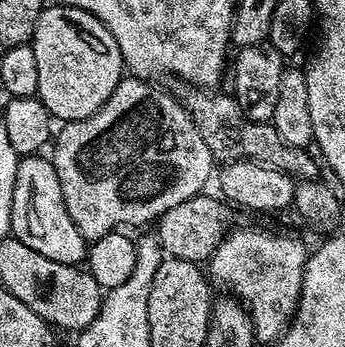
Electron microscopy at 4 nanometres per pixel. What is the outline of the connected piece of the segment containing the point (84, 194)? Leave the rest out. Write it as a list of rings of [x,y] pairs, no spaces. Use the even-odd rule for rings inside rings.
[[[125,77],[120,80],[120,84],[116,86],[114,93],[110,93],[107,101],[94,113],[90,113],[90,117],[82,117],[73,123],[65,122],[61,126],[64,128],[61,131],[59,128],[55,132],[54,142],[50,147],[50,158],[54,169],[58,173],[58,181],[62,185],[62,197],[66,201],[66,209],[74,220],[74,225],[78,225],[78,233],[82,233],[82,237],[86,241],[97,239],[117,229],[132,229],[128,227],[140,227],[143,223],[148,222],[151,224],[157,217],[164,215],[166,209],[174,209],[174,205],[182,205],[182,201],[201,194],[207,188],[204,186],[207,185],[208,178],[211,175],[213,178],[214,160],[212,154],[210,149],[206,149],[206,141],[202,141],[202,133],[198,133],[194,121],[188,116],[188,111],[181,105],[175,94],[167,95],[166,92],[159,91],[158,88],[152,86],[156,85],[135,77]]]

